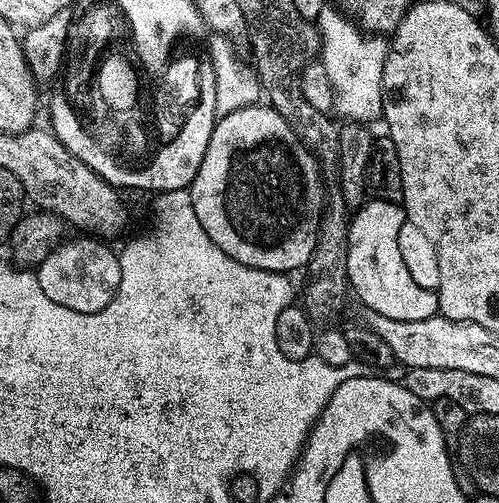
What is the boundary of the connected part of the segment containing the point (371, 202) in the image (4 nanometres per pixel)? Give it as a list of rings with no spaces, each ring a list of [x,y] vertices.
[[[372,197],[365,202],[364,206],[359,208],[352,215],[352,225],[350,227],[350,241],[348,242],[348,285],[353,296],[356,295],[369,307],[368,311],[373,315],[381,315],[382,317],[390,317],[394,321],[426,321],[426,317],[434,317],[440,309],[440,302],[435,291],[427,291],[422,289],[422,285],[418,285],[418,281],[414,281],[414,277],[410,273],[410,269],[406,269],[406,261],[400,252],[400,230],[404,224],[404,209],[399,203],[391,203],[390,201],[382,201],[381,199]]]

